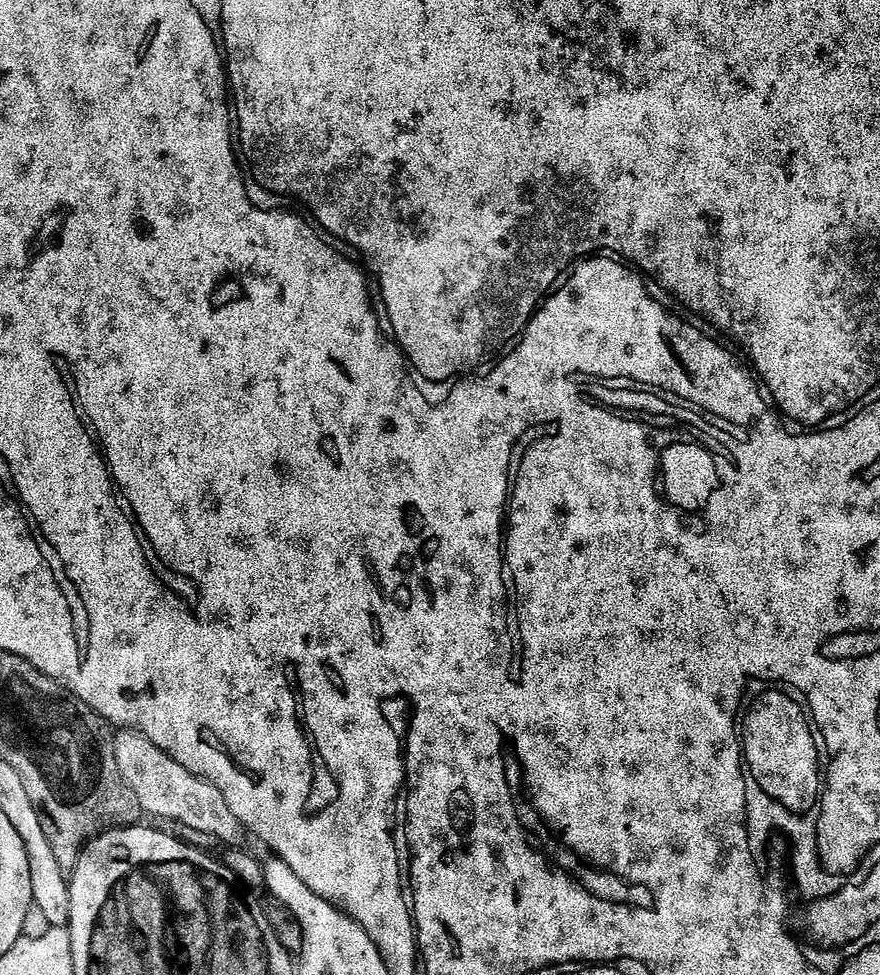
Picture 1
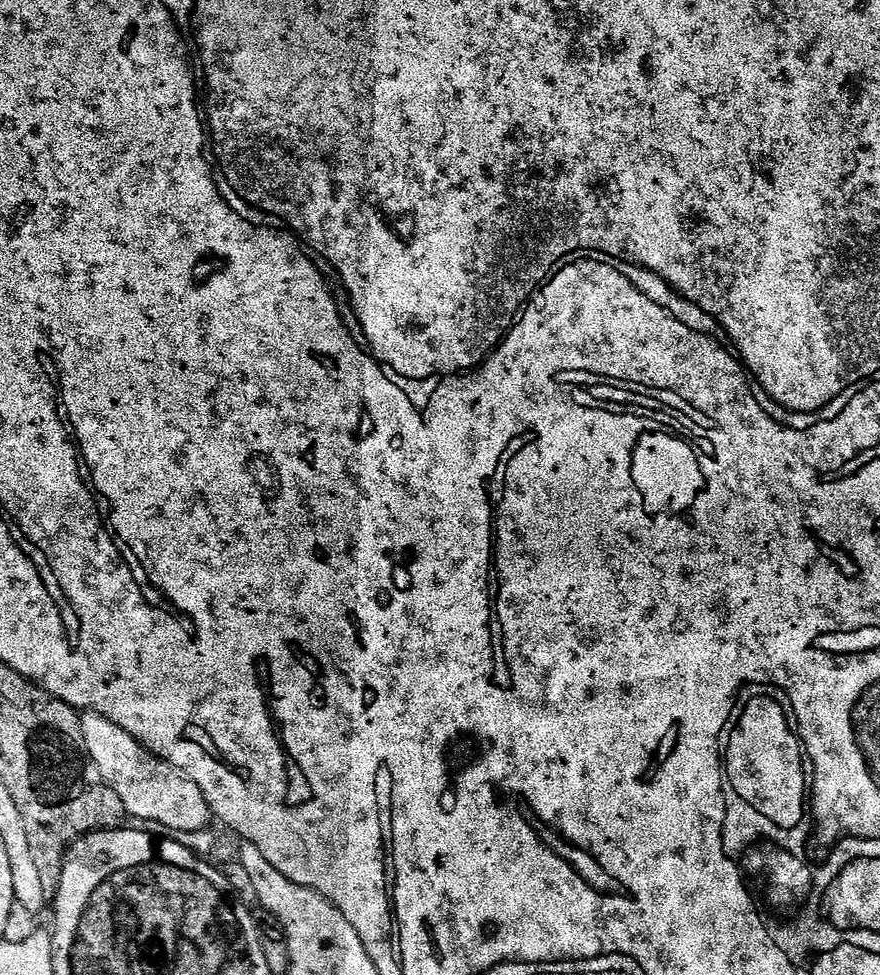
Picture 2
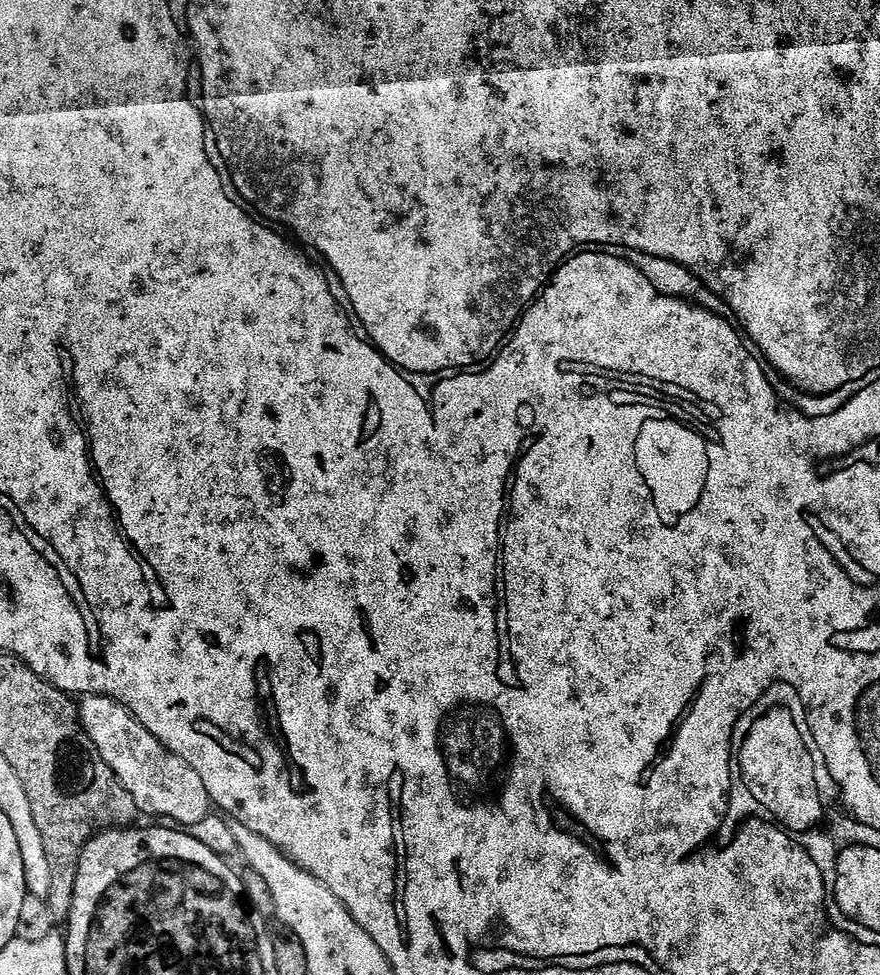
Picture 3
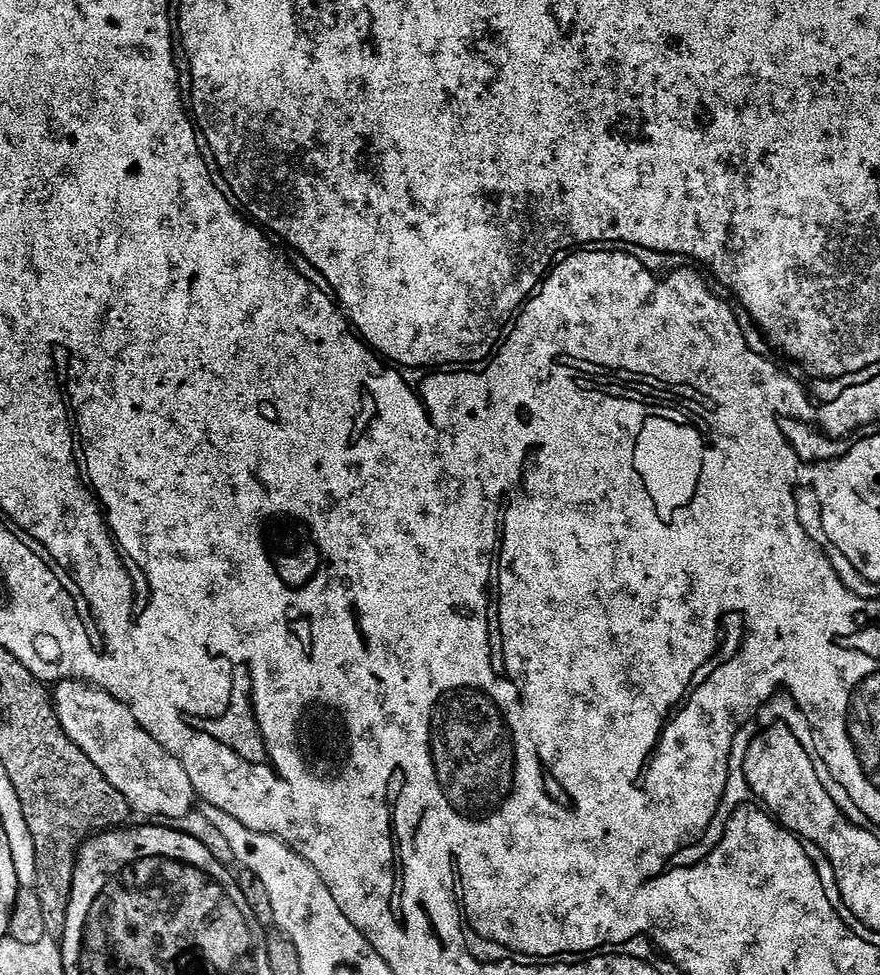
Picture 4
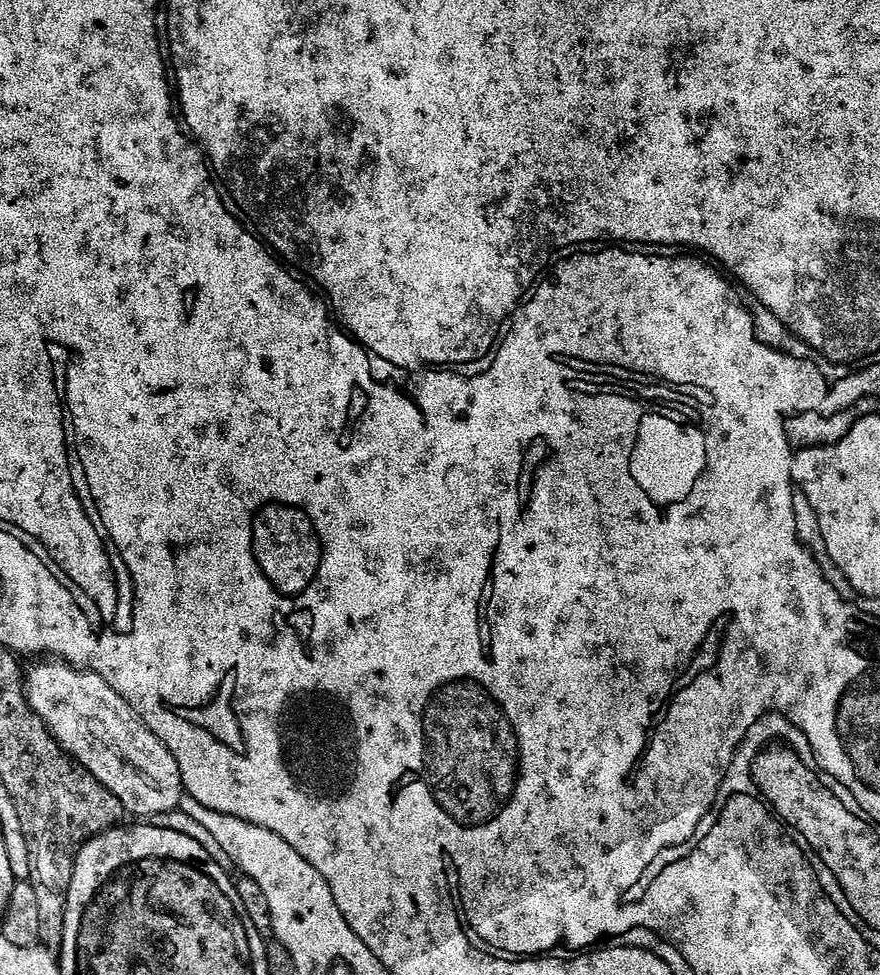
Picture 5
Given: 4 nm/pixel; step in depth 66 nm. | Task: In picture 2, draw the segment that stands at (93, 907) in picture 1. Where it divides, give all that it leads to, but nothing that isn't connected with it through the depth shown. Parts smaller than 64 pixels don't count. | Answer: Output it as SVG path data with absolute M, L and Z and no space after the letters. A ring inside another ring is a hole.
M91 832L89 835L73 841L70 856L74 859L74 862L70 868L68 866L70 877L67 875L64 879L61 879L55 889L54 932L51 933L50 938L57 943L57 947L61 947L60 956L65 959L69 959L73 949L76 948L81 923L84 921L85 912L89 908L89 903L97 892L98 886L119 869L116 856L109 848L105 847L105 844L106 836L104 832ZM96 848L100 848L100 851L96 850Z

